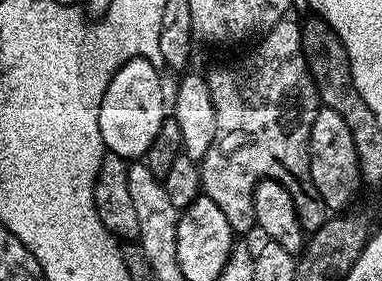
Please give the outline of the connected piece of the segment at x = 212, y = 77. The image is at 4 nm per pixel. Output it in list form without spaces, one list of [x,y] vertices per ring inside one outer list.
[[[290,20],[277,21],[268,32],[261,34],[257,42],[259,45],[251,53],[244,54],[235,65],[218,65],[211,73],[205,74],[216,111],[216,131],[212,147],[208,147],[200,162],[202,193],[210,197],[220,211],[224,211],[224,219],[228,219],[238,235],[255,228],[252,199],[254,187],[259,181],[275,181],[290,192],[302,228],[307,234],[315,233],[328,216],[324,199],[320,199],[320,191],[316,191],[316,183],[312,183],[310,174],[310,136],[320,102],[316,83],[302,50],[302,26],[297,20]]]

